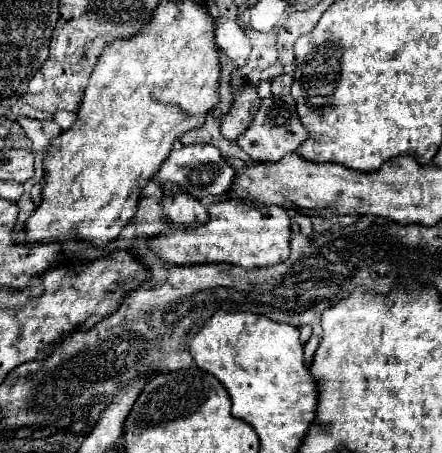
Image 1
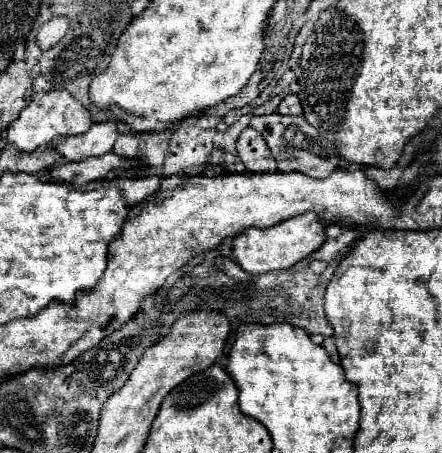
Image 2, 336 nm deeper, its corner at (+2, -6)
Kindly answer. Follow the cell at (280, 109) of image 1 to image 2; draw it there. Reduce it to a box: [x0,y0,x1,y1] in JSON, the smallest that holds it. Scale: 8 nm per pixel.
[251,115,339,179]

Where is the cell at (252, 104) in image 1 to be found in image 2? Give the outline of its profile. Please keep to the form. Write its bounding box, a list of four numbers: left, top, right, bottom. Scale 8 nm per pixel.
[237,127,277,173]

